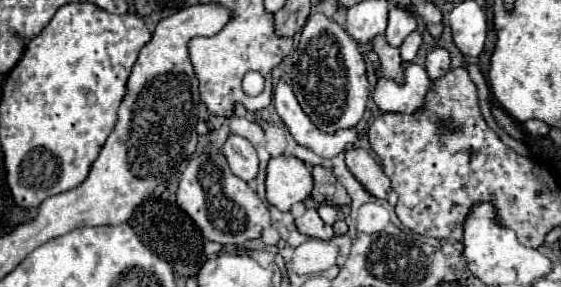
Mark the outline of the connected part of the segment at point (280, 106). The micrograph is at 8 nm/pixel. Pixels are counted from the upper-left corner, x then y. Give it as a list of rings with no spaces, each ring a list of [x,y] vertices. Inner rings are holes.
[[[280,82],[276,86],[274,106],[282,122],[288,126],[292,138],[300,146],[314,150],[322,158],[334,158],[338,152],[342,152],[358,140],[358,134],[354,130],[338,130],[334,134],[326,134],[318,126],[314,126],[308,114],[300,108],[292,92],[292,86],[286,82]]]

